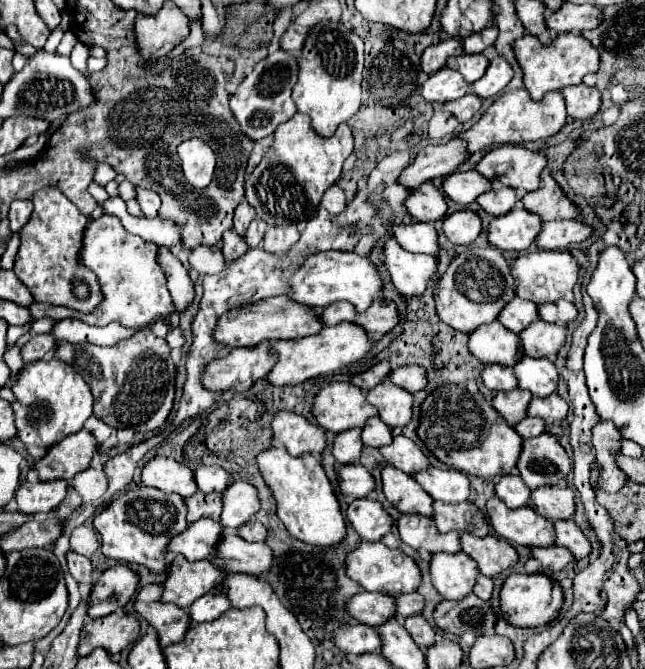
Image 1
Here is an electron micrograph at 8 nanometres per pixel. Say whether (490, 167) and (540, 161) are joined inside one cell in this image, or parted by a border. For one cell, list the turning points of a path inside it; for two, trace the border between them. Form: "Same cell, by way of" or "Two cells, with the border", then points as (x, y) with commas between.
Same cell, by way of (505, 155)

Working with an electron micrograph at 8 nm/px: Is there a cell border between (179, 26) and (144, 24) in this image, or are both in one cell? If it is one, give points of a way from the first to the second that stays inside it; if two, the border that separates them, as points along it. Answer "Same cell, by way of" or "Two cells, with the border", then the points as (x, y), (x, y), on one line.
Same cell, by way of (162, 34)

